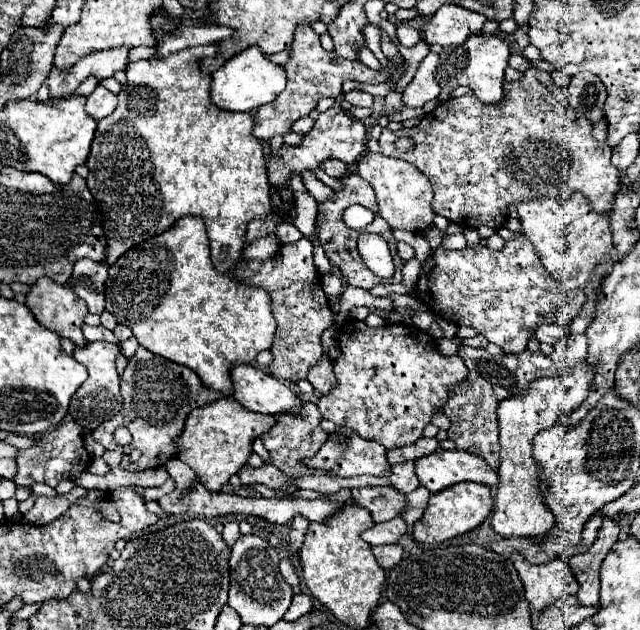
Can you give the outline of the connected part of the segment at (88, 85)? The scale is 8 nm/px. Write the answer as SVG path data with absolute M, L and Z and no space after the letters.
M88 76L88 78L86 78L70 96L76 96L76 94L78 94L78 96L88 96L98 84L100 84L100 80L98 80L96 76Z

